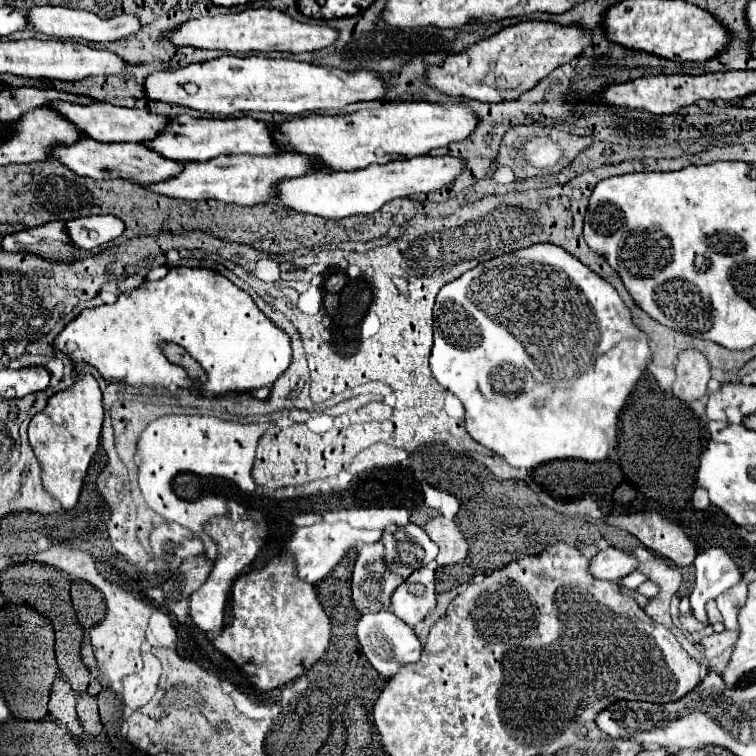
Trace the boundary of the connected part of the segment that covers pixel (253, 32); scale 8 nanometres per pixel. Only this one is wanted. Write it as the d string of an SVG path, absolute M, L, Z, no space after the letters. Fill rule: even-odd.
M270 7L260 9L246 9L242 13L228 13L228 15L216 15L216 17L200 17L186 21L176 31L172 31L170 39L176 45L190 45L190 47L202 47L202 49L218 49L224 53L240 55L240 53L306 53L306 51L318 51L326 49L332 43L336 43L338 29L330 25L310 25L300 23L288 17L286 13Z

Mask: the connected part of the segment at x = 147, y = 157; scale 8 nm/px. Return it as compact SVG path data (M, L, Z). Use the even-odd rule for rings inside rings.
M84 137L80 143L72 147L56 147L56 149L58 151L54 151L54 159L64 163L76 175L90 177L90 179L128 179L138 185L154 185L154 183L174 179L184 171L182 161L166 159L154 149L146 145L136 145L136 143L100 143L96 139Z

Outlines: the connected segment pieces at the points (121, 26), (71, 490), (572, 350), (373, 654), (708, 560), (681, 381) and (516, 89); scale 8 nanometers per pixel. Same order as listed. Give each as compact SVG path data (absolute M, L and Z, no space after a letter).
M34 7L28 11L28 19L32 27L38 31L58 37L58 39L78 39L78 41L94 41L94 43L108 43L108 41L118 41L126 39L128 35L134 35L142 29L140 17L132 13L122 13L112 19L100 19L98 15L82 9L70 9L70 7Z
M86 373L68 389L52 395L44 407L44 411L36 413L28 427L30 447L40 463L44 489L60 501L64 509L72 509L78 503L80 487L92 455L98 449L100 427L102 427L102 393L96 379Z
M538 243L520 251L510 251L490 261L478 263L474 269L462 273L454 281L446 283L436 297L434 305L434 347L430 355L430 369L434 379L454 393L466 409L466 431L480 445L500 453L512 467L534 469L554 459L582 459L582 461L604 461L610 445L616 441L618 415L630 397L634 385L642 379L652 361L648 335L638 329L632 321L632 313L618 295L618 291L600 275L590 271L580 259L570 255L566 249L552 243Z
M378 611L378 613L368 613L362 615L362 619L356 623L356 635L360 641L360 647L370 661L370 665L382 675L382 677L392 677L404 663L418 661L422 655L422 643L416 637L414 629L400 621L394 613L390 611Z
M712 547L708 551L702 551L696 557L694 567L696 567L696 583L690 593L690 605L696 619L708 623L704 605L710 599L716 599L722 591L740 583L742 573L722 547Z
M696 349L682 351L676 363L674 395L684 403L696 401L706 395L708 381L710 381L710 363L706 355L702 355Z
M526 21L526 23L516 23L512 27L502 29L500 33L482 39L480 43L468 47L468 51L462 51L458 55L452 55L444 61L442 67L432 67L432 71L426 73L426 81L430 87L446 93L446 95L462 95L470 99L480 99L480 101L504 101L504 99L516 99L524 91L530 91L540 79L550 75L556 67L570 63L578 59L578 55L592 43L592 33L578 23L574 25L560 25L552 21Z

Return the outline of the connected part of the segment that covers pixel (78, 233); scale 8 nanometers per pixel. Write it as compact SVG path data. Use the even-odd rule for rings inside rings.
M96 215L96 217L70 219L66 223L66 229L72 245L80 249L94 249L120 237L124 231L124 223L112 215Z

